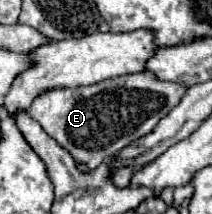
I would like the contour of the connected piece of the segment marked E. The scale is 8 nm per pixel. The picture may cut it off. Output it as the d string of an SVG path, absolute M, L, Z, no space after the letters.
M144 70L140 74L108 78L92 86L44 90L36 96L28 114L46 134L64 146L74 160L98 168L108 156L152 132L156 124L178 106L186 90L188 88L178 82L160 80L154 72Z

